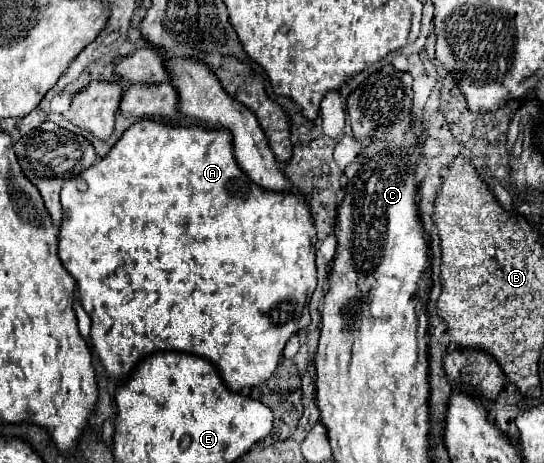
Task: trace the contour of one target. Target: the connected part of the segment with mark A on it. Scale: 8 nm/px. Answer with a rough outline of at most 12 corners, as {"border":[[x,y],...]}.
{"border":[[132,124],[60,192],[58,252],[122,384],[264,384],[316,230],[228,130]]}

